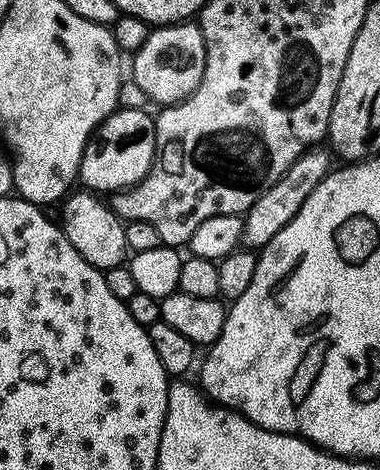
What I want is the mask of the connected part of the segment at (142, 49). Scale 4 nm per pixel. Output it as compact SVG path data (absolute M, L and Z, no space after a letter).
M183 22L151 27L146 41L132 52L132 58L134 58L134 65L131 68L129 65L129 75L136 82L136 86L140 86L140 90L144 90L147 101L154 103L155 100L158 106L169 106L187 100L196 90L196 86L200 86L200 82L204 78L206 43L204 42L201 23Z

